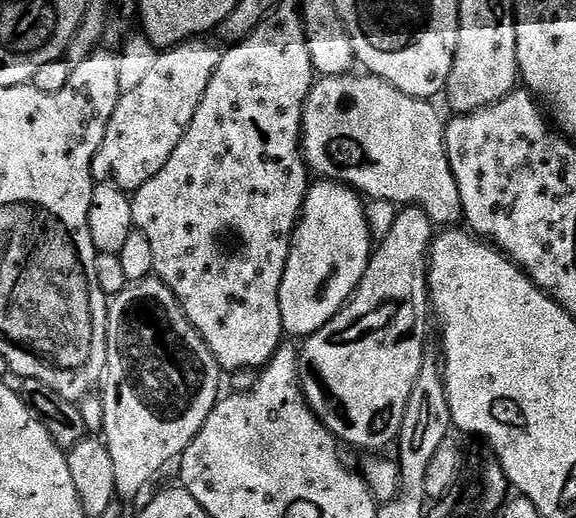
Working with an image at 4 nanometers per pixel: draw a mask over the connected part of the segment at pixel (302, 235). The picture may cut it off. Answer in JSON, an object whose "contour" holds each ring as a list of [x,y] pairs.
{"contour":[[[317,179],[315,183],[309,187],[306,198],[304,199],[304,208],[300,211],[300,223],[292,235],[290,254],[286,258],[286,270],[282,274],[280,305],[282,306],[282,326],[284,327],[285,333],[287,333],[289,337],[300,336],[299,338],[307,338],[313,336],[318,330],[322,330],[322,326],[326,326],[326,322],[333,320],[333,318],[344,309],[344,305],[348,303],[348,299],[356,293],[357,286],[360,285],[362,278],[366,274],[366,266],[372,261],[373,251],[374,237],[372,231],[368,228],[366,204],[360,193],[357,192],[355,188],[347,188],[345,184],[338,184],[334,180]]]}

